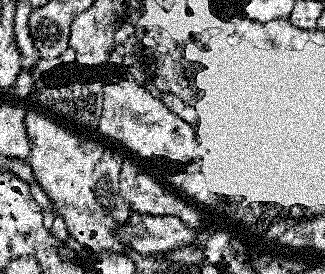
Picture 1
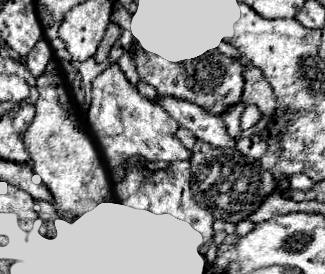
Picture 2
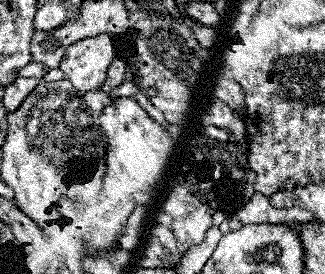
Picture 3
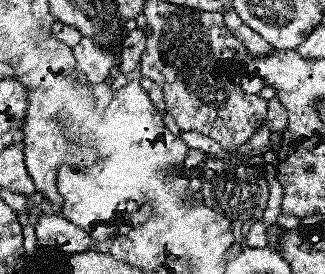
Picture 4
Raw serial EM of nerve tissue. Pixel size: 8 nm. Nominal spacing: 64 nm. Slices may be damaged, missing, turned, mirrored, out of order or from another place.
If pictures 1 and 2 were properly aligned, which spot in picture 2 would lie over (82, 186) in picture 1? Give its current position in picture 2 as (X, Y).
(84, 193)

